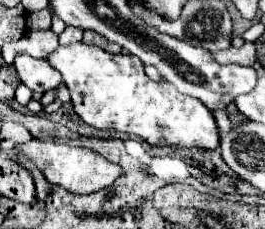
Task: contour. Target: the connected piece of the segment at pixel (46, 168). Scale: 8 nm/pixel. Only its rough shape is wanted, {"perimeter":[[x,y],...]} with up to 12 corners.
{"perimeter":[[31,139],[21,155],[53,185],[95,193],[123,171],[99,153]]}

